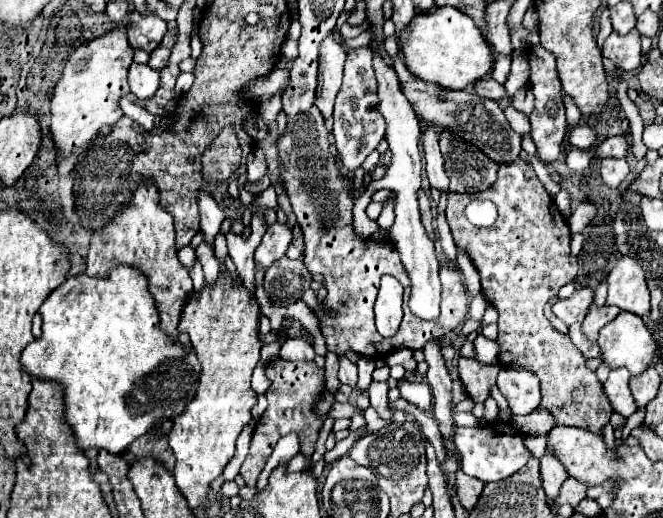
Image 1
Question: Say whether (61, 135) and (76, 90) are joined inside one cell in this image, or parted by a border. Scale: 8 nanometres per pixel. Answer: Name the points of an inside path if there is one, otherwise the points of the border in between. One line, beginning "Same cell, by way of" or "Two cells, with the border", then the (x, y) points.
Same cell, by way of (72, 113)

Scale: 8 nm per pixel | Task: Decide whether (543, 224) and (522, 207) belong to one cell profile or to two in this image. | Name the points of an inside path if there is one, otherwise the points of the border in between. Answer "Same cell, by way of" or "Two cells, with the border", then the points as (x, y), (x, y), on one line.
Same cell, by way of (533, 217)

